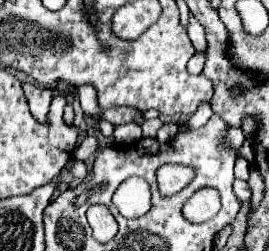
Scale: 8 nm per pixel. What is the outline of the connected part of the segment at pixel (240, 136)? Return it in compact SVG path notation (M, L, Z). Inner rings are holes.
M228 126L226 136L228 136L226 146L242 146L242 142L246 142L246 136L244 136L244 132L240 128L230 128Z

